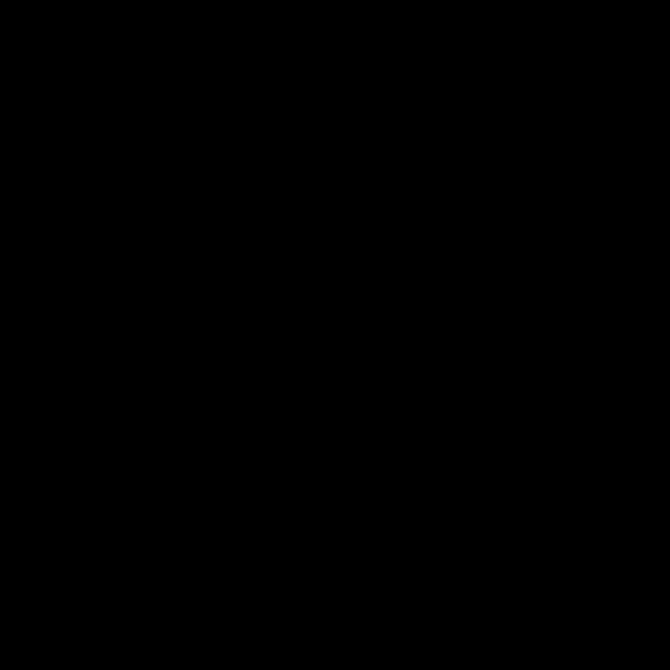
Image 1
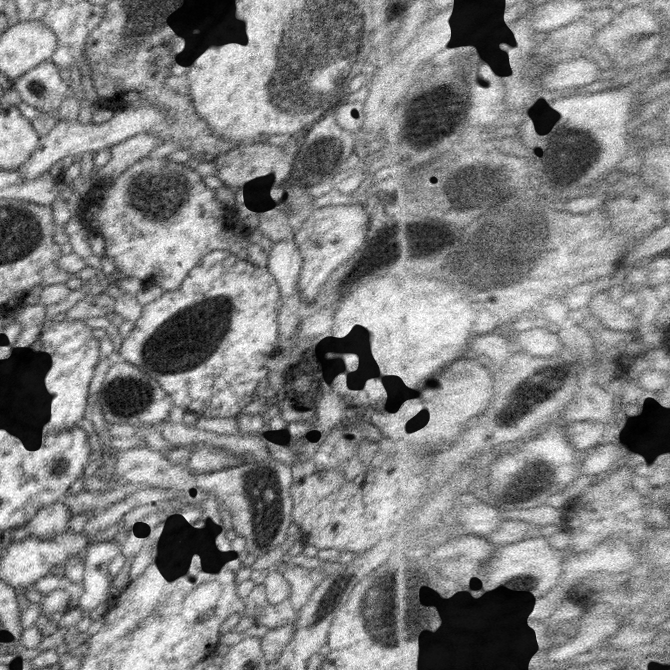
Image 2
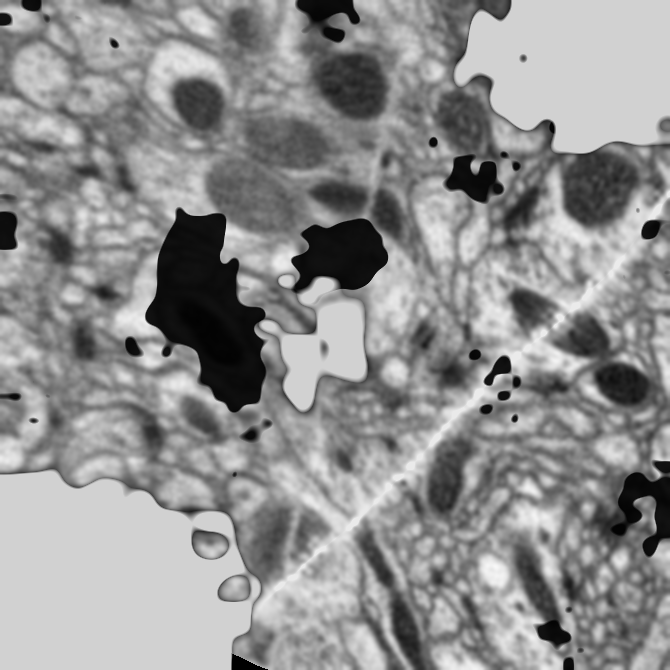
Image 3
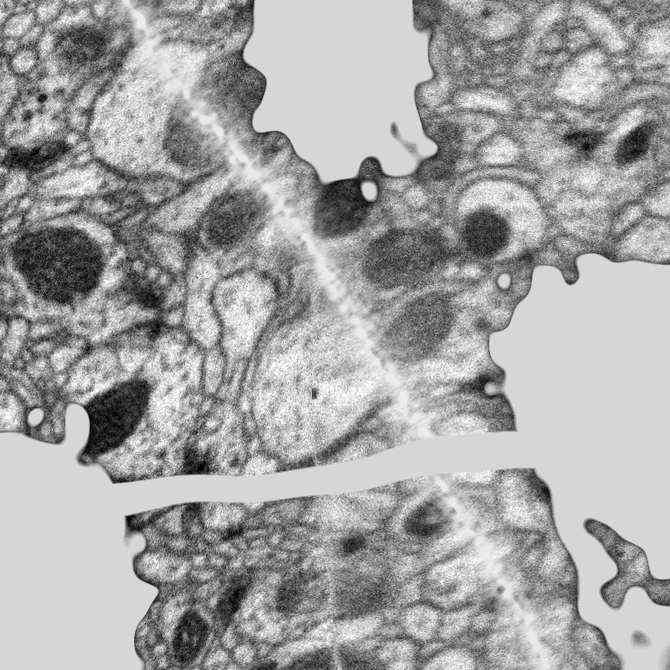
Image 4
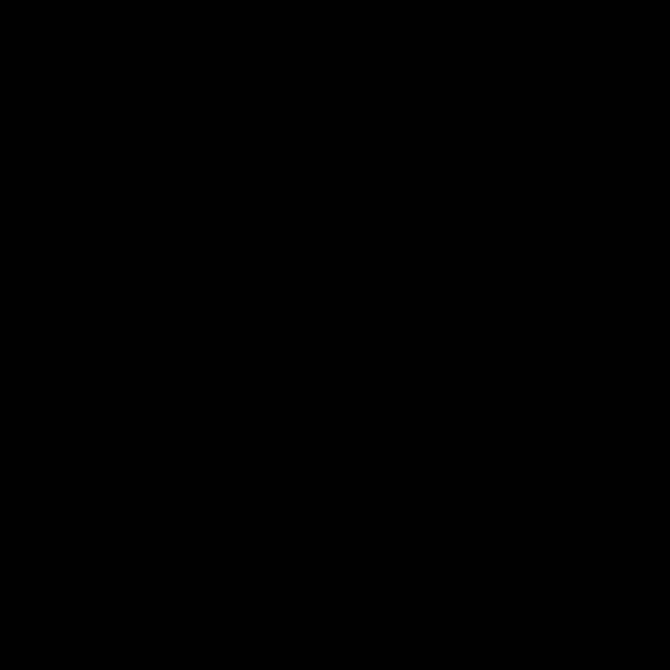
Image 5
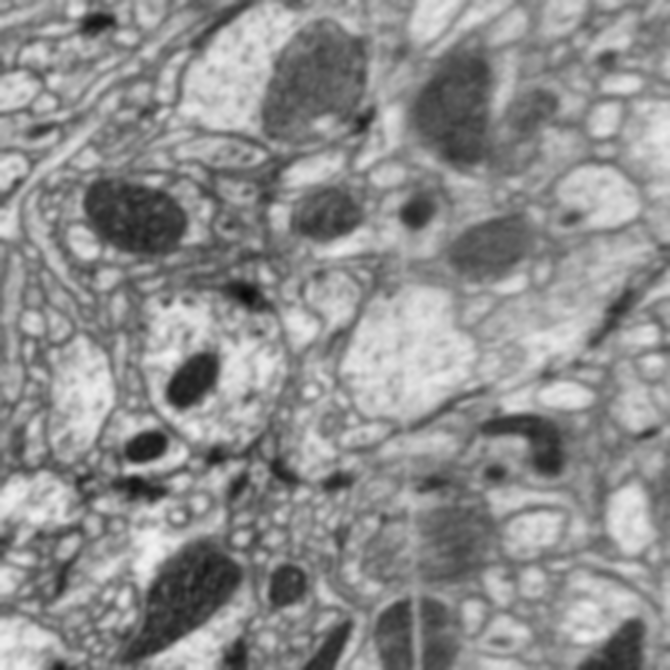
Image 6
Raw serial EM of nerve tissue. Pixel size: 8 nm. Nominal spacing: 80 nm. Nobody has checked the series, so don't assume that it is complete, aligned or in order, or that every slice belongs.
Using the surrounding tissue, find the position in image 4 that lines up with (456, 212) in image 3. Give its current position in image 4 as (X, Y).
(225, 302)

